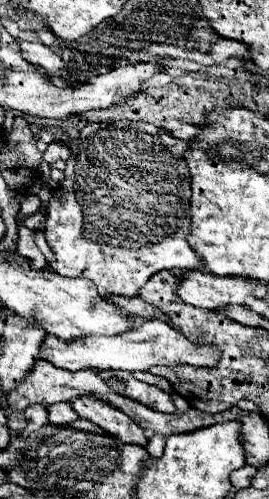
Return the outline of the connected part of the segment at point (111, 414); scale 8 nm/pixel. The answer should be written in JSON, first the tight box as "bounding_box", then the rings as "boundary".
{"bounding_box":[71,395,149,445],"boundary":[[[91,395],[77,397],[71,401],[71,407],[75,409],[75,413],[81,419],[87,419],[87,421],[99,425],[101,429],[119,437],[121,441],[139,443],[139,445],[147,445],[147,441],[149,441],[145,431],[141,427],[137,427],[123,411],[119,411],[117,407],[113,407],[111,403],[107,403],[99,397],[91,397]]]}

